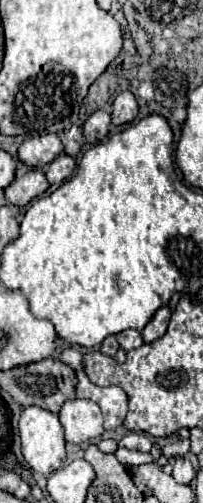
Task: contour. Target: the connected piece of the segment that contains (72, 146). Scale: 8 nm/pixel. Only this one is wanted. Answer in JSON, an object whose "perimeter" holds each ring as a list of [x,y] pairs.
{"perimeter":[[[73,126],[67,132],[61,131],[58,133],[63,144],[65,144],[65,154],[69,156],[77,156],[77,152],[81,150],[81,146],[85,144],[83,140],[83,132],[79,126]]]}

